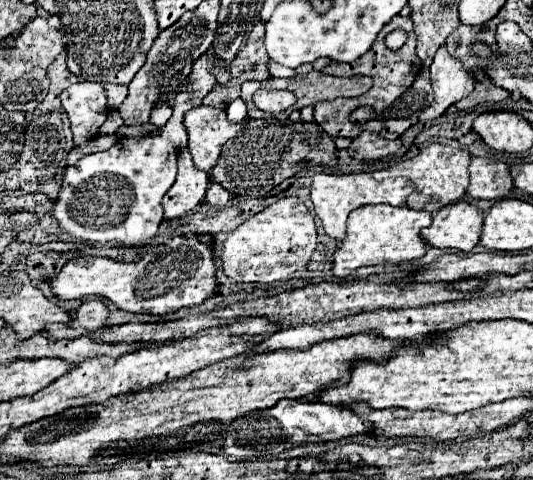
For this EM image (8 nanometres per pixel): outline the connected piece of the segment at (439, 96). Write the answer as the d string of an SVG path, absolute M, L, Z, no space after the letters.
M444 45L436 51L436 57L430 65L430 73L432 73L434 101L420 113L420 121L440 117L450 105L464 99L474 89L474 79L468 75L466 67L456 59L452 59Z

